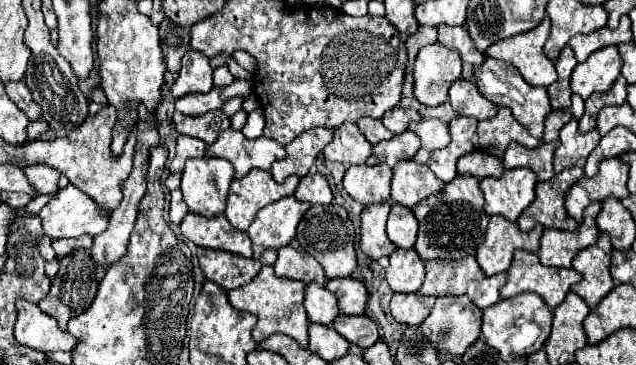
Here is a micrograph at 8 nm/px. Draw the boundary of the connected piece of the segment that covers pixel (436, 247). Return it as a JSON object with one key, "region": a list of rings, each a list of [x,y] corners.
{"region":[[[456,175],[442,187],[442,191],[430,195],[422,203],[416,203],[412,211],[420,223],[414,249],[424,261],[440,257],[462,259],[466,255],[474,255],[484,239],[490,219],[484,211],[484,195],[474,175]]]}

